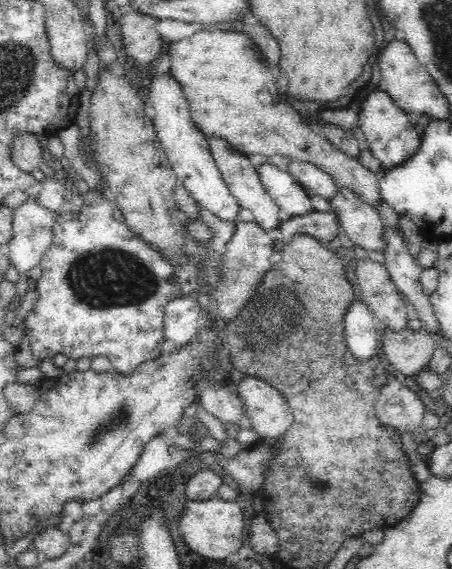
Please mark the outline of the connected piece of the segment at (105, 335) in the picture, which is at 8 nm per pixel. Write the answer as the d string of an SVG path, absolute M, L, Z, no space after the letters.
M91 190L83 195L84 204L77 212L70 210L64 213L57 214L54 219L52 229L52 238L50 249L43 254L40 268L42 269L42 277L38 279L35 291L38 293L36 304L32 311L28 313L23 321L25 328L25 335L29 339L32 350L32 357L36 361L44 361L44 359L52 359L58 353L66 355L68 359L78 360L80 357L94 358L100 355L107 357L110 363L114 366L115 371L123 375L131 375L134 370L145 361L156 359L160 356L162 351L162 343L165 341L164 335L164 317L165 308L172 299L184 295L194 295L194 293L201 287L199 279L197 278L197 267L194 267L188 262L187 256L184 255L180 260L164 260L162 254L152 248L152 245L136 237L127 227L122 212L118 209L116 202L111 198L102 196L98 190Z

